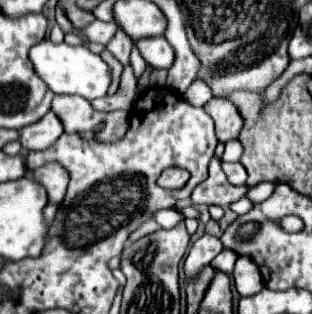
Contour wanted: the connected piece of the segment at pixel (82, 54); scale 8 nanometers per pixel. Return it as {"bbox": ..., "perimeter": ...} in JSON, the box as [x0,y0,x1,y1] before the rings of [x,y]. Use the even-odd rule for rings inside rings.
{"bbox":[29,39,111,101],"perimeter":[[[43,39],[41,43],[33,45],[29,51],[29,59],[35,65],[37,75],[47,83],[53,93],[67,93],[67,95],[81,95],[87,101],[97,97],[105,97],[111,85],[111,67],[101,59],[101,55],[91,53],[85,45],[71,47],[67,43],[51,43]]]}

